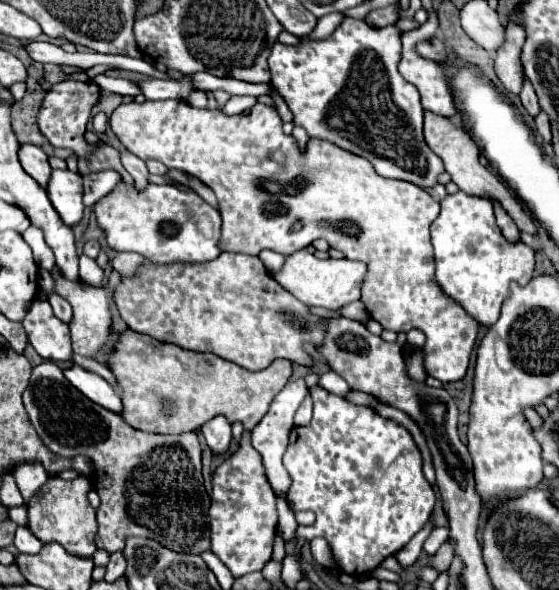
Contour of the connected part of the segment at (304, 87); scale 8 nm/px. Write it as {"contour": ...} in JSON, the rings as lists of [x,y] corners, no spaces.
{"contour":[[[344,18],[330,38],[300,40],[298,46],[276,42],[268,58],[272,72],[268,84],[246,84],[200,72],[192,74],[192,86],[204,92],[226,90],[232,96],[256,98],[276,92],[294,114],[294,124],[302,126],[308,136],[328,140],[366,158],[384,178],[434,188],[438,174],[444,172],[444,164],[424,142],[420,94],[398,72],[402,44],[396,34],[402,34],[398,26],[376,30],[364,20]]]}

